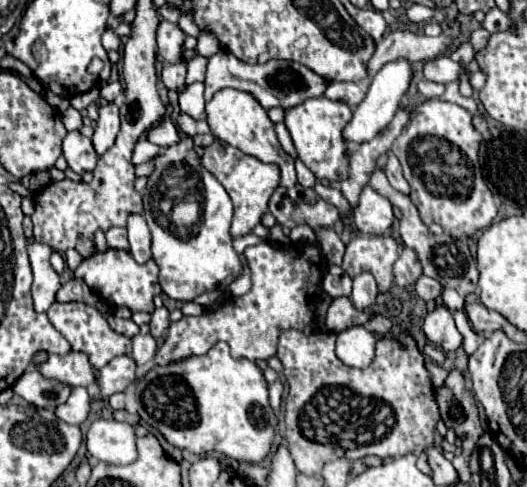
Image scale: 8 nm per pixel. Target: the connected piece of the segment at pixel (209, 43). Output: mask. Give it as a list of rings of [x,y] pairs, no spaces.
[[[200,31],[200,35],[198,35],[198,45],[196,45],[196,51],[198,51],[198,55],[202,55],[202,57],[210,57],[210,55],[214,55],[214,53],[218,53],[222,49],[222,45],[220,45],[220,41],[216,39],[216,35],[212,35],[210,31]]]

